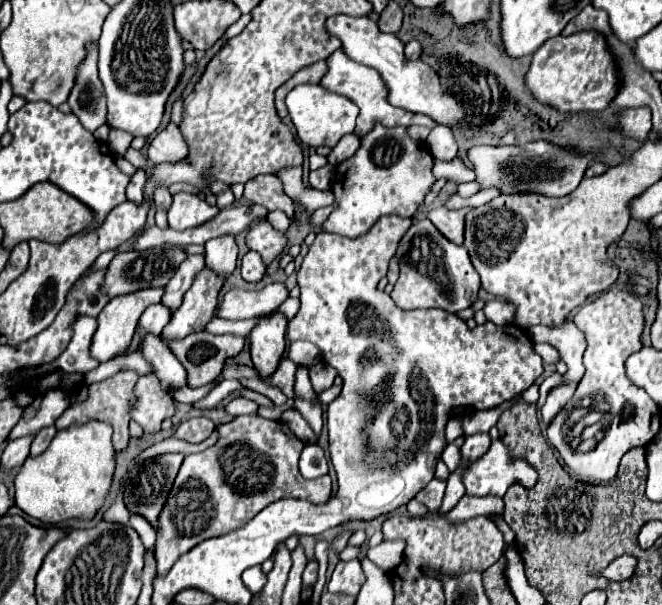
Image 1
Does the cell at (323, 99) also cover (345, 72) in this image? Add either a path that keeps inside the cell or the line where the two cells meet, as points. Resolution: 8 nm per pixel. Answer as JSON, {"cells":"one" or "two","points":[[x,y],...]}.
{"cells":"two","points":[[321,83],[329,92],[341,94],[341,96],[347,97],[359,107],[360,114],[358,115],[354,132]]}

